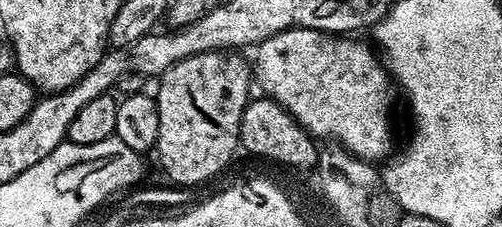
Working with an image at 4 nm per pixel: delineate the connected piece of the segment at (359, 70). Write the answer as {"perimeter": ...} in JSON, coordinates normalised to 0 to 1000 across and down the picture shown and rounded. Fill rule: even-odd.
{"perimeter":[[[610,119],[560,137],[554,154],[542,154],[522,181],[510,211],[508,348],[510,361],[512,348],[520,361],[520,383],[528,396],[522,405],[556,463],[564,463],[572,498],[580,498],[580,515],[588,515],[592,546],[616,581],[625,617],[665,612],[673,652],[693,665],[713,700],[765,705],[785,661],[783,542],[775,529],[775,485],[783,471],[787,366],[773,291],[765,273],[751,278],[753,247],[745,211],[735,211],[711,172],[717,167],[681,163],[671,145]]]}

